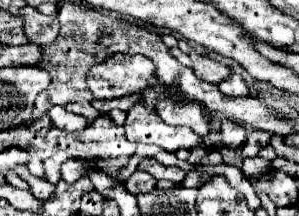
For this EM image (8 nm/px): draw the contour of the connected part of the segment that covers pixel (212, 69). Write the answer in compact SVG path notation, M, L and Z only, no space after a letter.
M181 42L181 48L193 60L193 72L199 80L205 80L205 82L217 86L217 84L221 84L223 80L227 80L231 76L231 68L227 64L211 60L207 56L201 56L193 50L193 46L183 46L183 42Z

